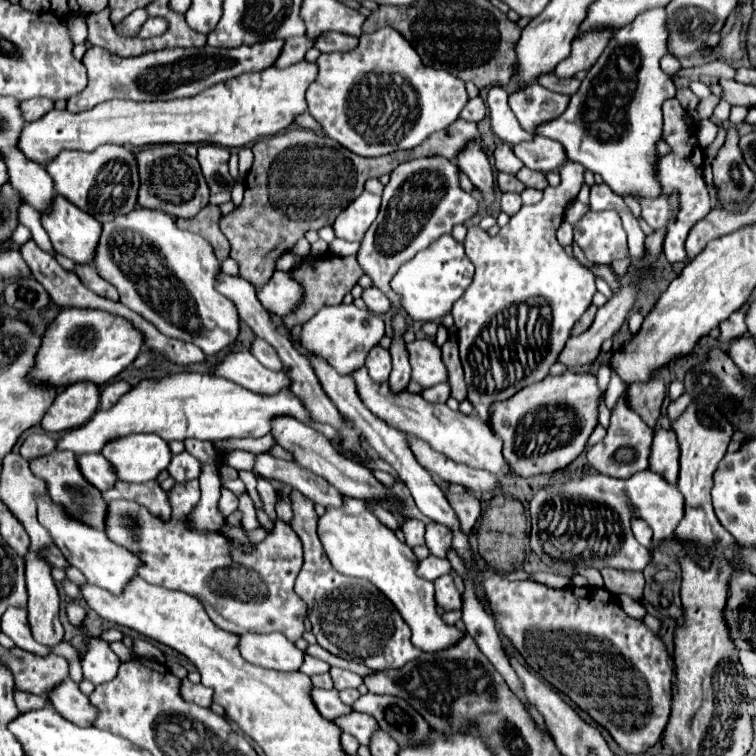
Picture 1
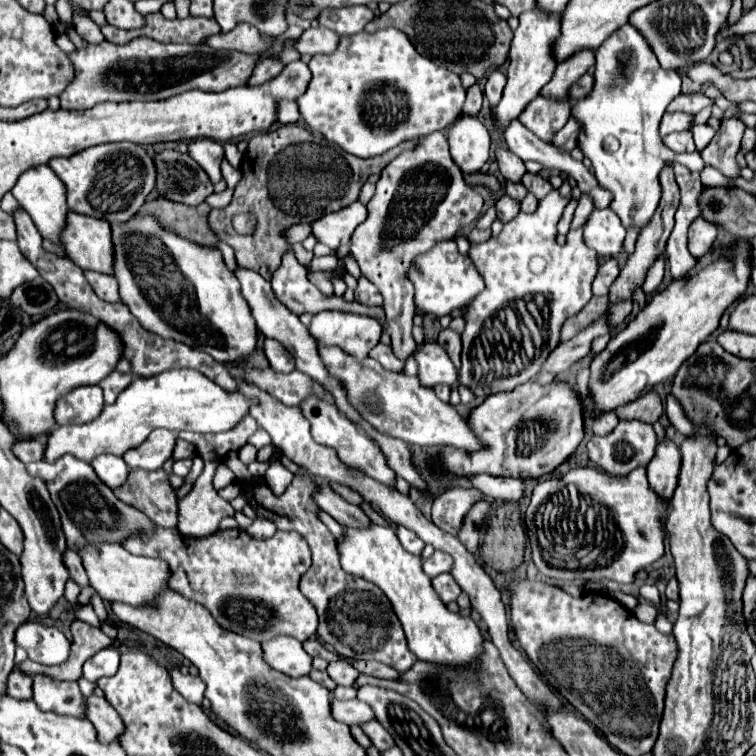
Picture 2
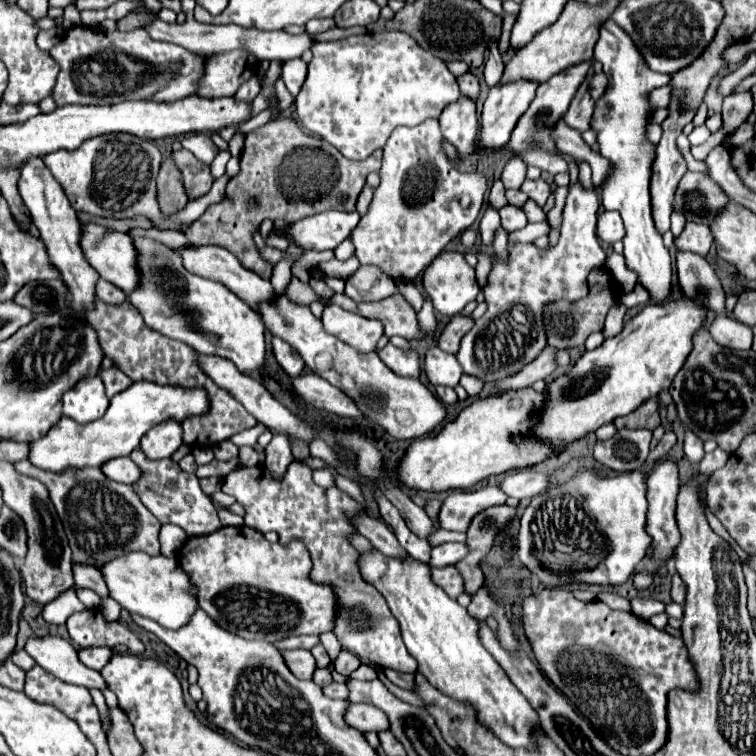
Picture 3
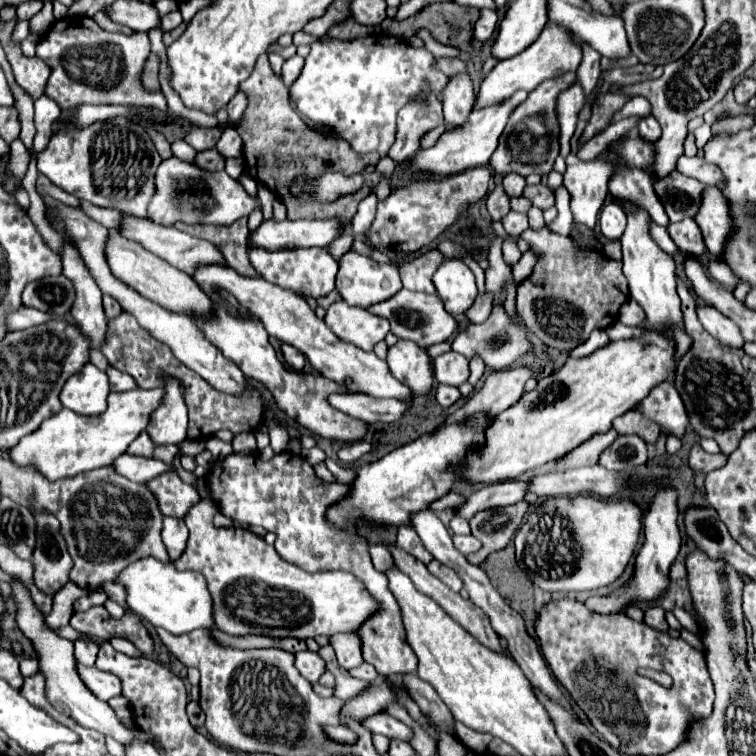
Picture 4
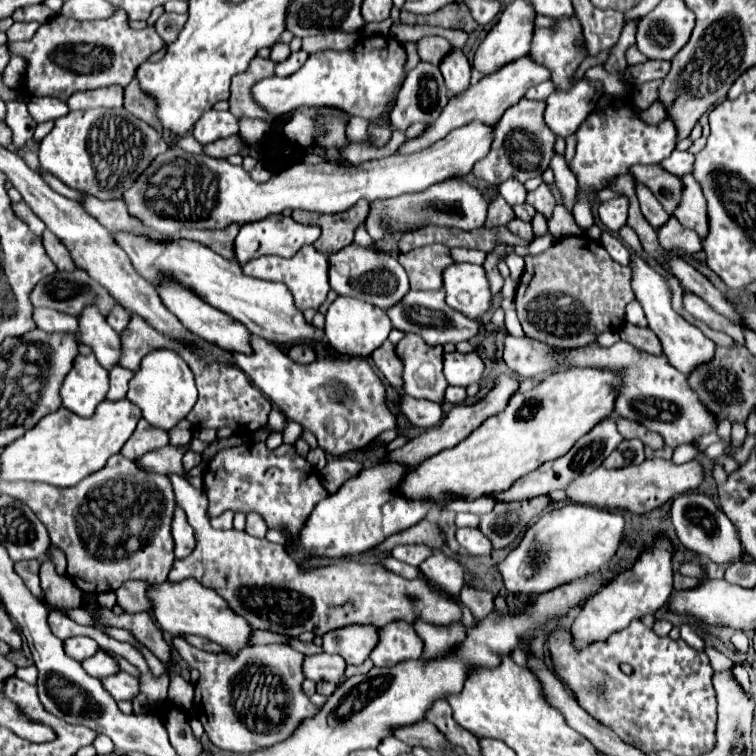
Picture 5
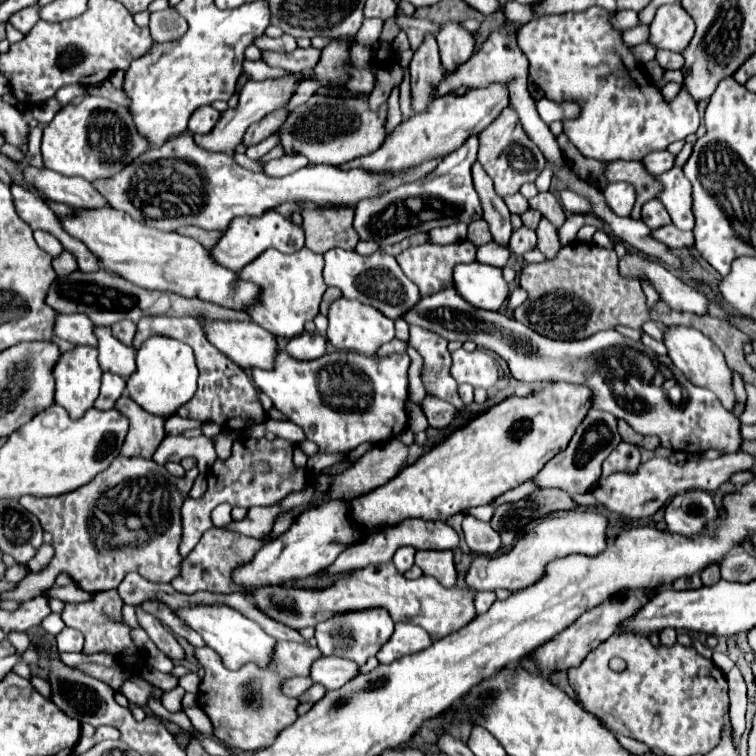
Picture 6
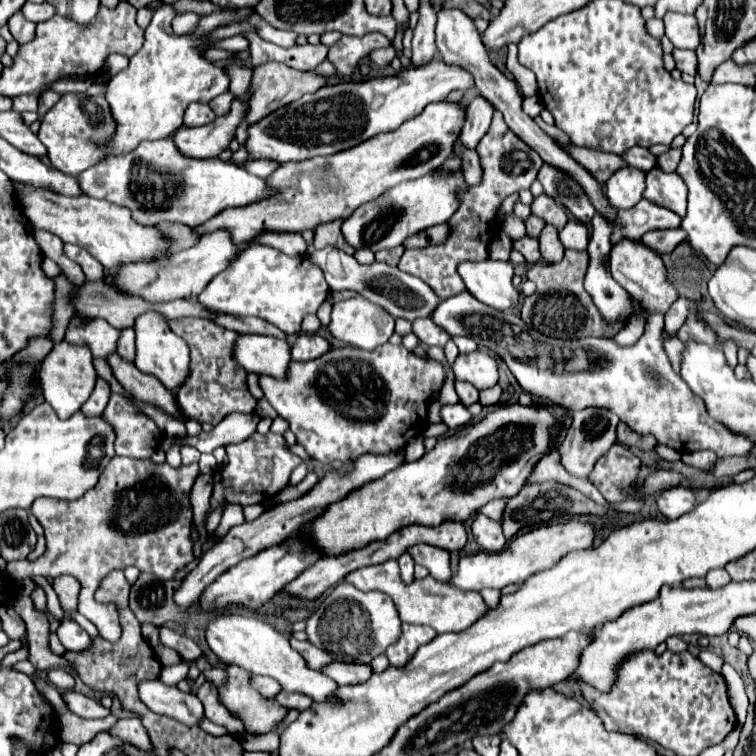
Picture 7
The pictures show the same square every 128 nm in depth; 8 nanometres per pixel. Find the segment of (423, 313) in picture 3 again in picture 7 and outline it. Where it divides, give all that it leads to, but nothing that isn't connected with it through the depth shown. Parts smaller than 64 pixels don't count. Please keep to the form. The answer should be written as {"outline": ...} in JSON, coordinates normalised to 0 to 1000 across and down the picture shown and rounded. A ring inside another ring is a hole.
{"outline":[[[656,146],[651,156],[651,167],[646,177],[638,183],[632,190],[632,204],[635,214],[640,222],[638,241],[630,249],[619,249],[614,259],[608,259],[611,270],[606,280],[598,286],[593,294],[601,304],[598,312],[582,325],[566,325],[566,328],[553,328],[553,331],[537,331],[526,347],[526,354],[563,370],[563,376],[587,397],[593,392],[603,392],[614,384],[614,376],[603,360],[603,352],[614,344],[640,344],[646,341],[646,320],[656,310],[656,278],[664,270],[664,265],[675,257],[688,254],[690,249],[701,249],[701,243],[709,238],[712,225],[717,222],[714,206],[698,196],[667,161],[667,153]]]}

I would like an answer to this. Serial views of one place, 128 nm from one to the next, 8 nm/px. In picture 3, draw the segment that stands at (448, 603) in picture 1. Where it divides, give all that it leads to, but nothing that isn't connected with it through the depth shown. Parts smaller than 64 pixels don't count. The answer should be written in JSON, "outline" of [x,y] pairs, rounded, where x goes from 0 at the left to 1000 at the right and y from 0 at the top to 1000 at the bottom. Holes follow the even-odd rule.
{"outline":[[[601,749],[593,751],[574,751],[571,754],[571,767],[577,775],[582,775],[595,791],[606,791],[614,783],[614,767],[606,759],[606,754]]]}

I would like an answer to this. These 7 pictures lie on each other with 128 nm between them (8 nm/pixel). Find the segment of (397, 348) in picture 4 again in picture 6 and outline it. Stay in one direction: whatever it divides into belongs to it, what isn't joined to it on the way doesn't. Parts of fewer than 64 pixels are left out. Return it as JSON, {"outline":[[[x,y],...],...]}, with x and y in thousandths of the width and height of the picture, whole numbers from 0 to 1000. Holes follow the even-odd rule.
{"outline":[[[542,434],[542,450],[540,458],[550,460],[556,471],[561,474],[561,484],[556,492],[561,516],[582,529],[590,529],[601,534],[603,540],[611,540],[608,524],[603,524],[606,508],[593,497],[595,487],[595,466],[593,452],[585,444],[577,444],[574,439],[561,439],[561,434]]]}

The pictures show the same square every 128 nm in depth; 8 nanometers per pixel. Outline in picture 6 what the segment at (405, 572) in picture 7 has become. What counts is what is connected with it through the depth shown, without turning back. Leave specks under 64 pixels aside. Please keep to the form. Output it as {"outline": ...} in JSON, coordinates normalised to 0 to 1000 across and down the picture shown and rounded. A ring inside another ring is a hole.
{"outline":[[[542,722],[526,725],[524,733],[521,733],[521,749],[534,759],[537,754],[545,751],[545,746],[548,746],[548,733],[550,733],[550,725],[542,725]]]}

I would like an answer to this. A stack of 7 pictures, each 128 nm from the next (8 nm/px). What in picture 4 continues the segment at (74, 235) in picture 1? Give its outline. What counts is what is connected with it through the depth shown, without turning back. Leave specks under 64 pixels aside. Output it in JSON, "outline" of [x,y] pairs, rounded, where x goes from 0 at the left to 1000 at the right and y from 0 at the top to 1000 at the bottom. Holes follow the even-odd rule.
{"outline":[[[146,307],[140,325],[138,325],[138,336],[143,344],[143,352],[148,357],[148,362],[153,368],[159,368],[167,378],[172,378],[175,384],[180,384],[183,389],[188,389],[190,394],[230,410],[230,413],[275,413],[275,392],[265,384],[265,378],[249,368],[243,360],[228,354],[222,347],[212,344],[206,336],[196,333],[188,323],[169,317],[164,312],[159,312],[156,307]]]}

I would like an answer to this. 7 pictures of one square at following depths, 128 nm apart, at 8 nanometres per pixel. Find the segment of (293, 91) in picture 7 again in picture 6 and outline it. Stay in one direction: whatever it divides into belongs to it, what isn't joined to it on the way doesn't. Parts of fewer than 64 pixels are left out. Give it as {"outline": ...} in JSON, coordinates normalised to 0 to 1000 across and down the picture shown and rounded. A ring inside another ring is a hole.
{"outline":[[[370,143],[370,148],[360,148],[360,153],[352,153],[349,159],[333,164],[325,172],[325,177],[320,183],[320,190],[323,193],[336,193],[336,190],[352,185],[357,177],[362,177],[373,167],[376,159],[378,159],[378,143]]]}

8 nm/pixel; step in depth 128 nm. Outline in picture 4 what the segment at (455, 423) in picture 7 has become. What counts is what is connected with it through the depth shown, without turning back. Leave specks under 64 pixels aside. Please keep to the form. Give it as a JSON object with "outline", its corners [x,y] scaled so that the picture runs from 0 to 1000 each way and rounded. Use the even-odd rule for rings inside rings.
{"outline":[[[439,521],[434,524],[434,534],[487,561],[529,556],[540,542],[540,534],[529,534],[526,529],[492,529],[492,524],[476,521]]]}

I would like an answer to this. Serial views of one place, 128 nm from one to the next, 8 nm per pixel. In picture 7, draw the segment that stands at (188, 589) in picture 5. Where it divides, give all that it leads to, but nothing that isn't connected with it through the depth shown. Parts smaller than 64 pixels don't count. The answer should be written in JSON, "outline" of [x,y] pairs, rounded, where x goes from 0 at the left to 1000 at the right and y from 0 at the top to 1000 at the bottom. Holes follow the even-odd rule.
{"outline":[[[291,810],[286,812],[278,825],[272,828],[272,849],[278,860],[291,870],[296,878],[312,878],[333,892],[347,892],[368,899],[376,913],[381,915],[397,915],[410,921],[415,929],[431,926],[437,918],[444,915],[447,905],[439,905],[434,894],[426,889],[410,886],[402,878],[402,870],[381,852],[381,844],[370,836],[365,836],[360,828],[333,817],[323,815],[317,810]]]}

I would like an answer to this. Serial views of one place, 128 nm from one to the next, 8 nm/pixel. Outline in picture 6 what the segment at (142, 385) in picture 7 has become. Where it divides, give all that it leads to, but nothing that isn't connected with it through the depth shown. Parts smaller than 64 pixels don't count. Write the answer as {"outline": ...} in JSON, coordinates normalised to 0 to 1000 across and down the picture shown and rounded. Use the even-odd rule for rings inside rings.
{"outline":[[[124,431],[124,442],[130,447],[132,487],[138,492],[153,492],[153,495],[169,500],[169,492],[175,492],[175,487],[180,487],[177,460],[164,458],[159,450],[153,450],[143,431]]]}

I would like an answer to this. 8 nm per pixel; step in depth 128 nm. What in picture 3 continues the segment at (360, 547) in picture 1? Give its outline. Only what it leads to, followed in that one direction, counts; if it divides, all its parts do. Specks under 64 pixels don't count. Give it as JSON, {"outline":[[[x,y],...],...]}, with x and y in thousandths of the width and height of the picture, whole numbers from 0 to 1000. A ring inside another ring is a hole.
{"outline":[[[497,725],[476,730],[471,746],[479,765],[511,791],[519,812],[529,823],[534,852],[550,870],[553,886],[566,897],[566,902],[603,926],[619,926],[627,934],[632,952],[651,963],[651,968],[672,987],[701,989],[701,968],[712,958],[706,937],[672,899],[653,868],[638,854],[632,844],[632,820],[571,772],[566,746],[545,738],[542,733],[511,738]]]}

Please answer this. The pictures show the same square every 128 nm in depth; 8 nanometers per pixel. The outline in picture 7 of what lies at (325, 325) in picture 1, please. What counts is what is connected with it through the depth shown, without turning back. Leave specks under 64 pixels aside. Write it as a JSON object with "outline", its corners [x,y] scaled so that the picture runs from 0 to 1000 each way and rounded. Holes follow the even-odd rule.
{"outline":[[[468,392],[439,405],[434,439],[452,455],[495,463],[521,442],[521,421],[508,407],[489,402],[479,392]]]}

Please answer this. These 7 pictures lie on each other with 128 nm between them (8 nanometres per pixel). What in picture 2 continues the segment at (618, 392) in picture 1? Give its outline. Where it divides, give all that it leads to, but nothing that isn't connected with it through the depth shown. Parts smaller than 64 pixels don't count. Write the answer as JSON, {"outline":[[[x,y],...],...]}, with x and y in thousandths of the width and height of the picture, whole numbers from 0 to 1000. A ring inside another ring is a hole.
{"outline":[[[812,542],[799,545],[799,548],[794,548],[794,553],[786,558],[786,574],[802,577],[804,571],[810,571],[810,566],[815,566],[815,561],[817,561],[815,545],[812,545]]]}

